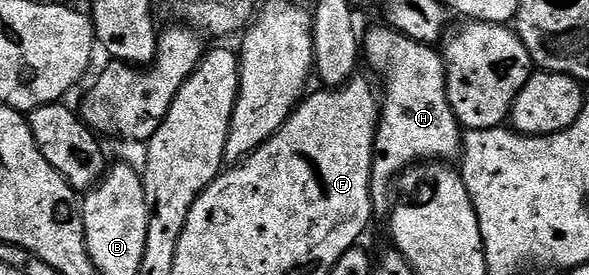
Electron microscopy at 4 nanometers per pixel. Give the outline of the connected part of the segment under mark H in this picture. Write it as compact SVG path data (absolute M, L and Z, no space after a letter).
M384 26L385 28L373 28L369 33L364 33L363 36L363 56L373 68L378 68L379 71L385 75L385 92L383 88L383 99L380 101L381 115L377 118L377 133L375 134L375 142L373 143L373 173L371 174L371 186L370 190L373 192L373 210L377 214L385 214L390 211L391 208L391 196L389 200L388 192L390 188L394 187L395 181L400 177L401 173L406 168L418 163L418 162L449 162L454 159L460 153L463 143L463 129L461 123L455 118L455 114L451 110L451 102L447 98L447 78L445 77L445 61L442 53L438 51L436 47L420 44L418 40L412 40L410 36L405 36L403 33L398 32L396 28L392 26Z

